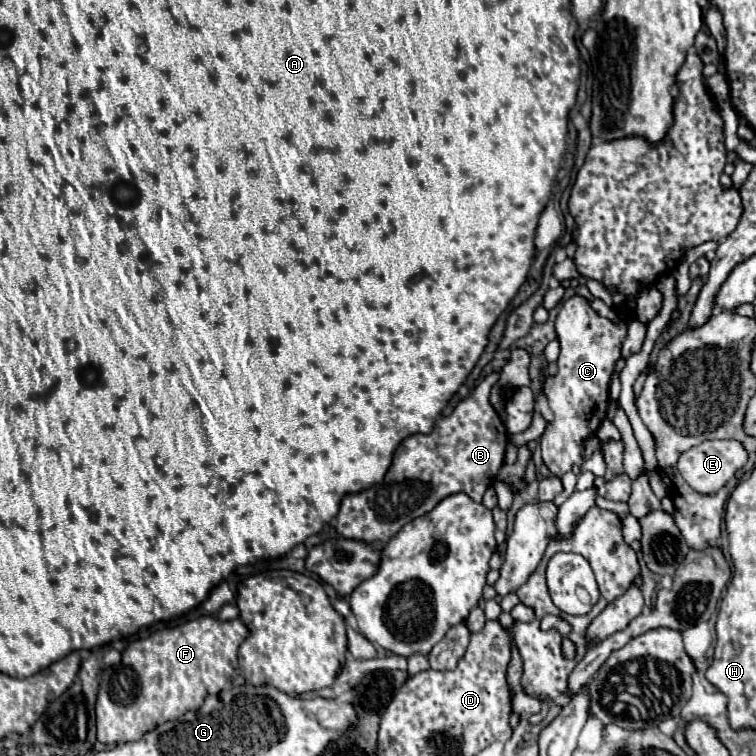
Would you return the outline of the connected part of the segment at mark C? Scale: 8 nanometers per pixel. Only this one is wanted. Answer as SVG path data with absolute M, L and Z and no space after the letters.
M573 295L563 303L555 319L555 329L561 343L557 361L559 371L555 377L547 377L545 383L545 393L555 419L547 423L541 435L541 453L547 469L561 479L575 463L581 465L585 461L583 441L595 435L601 421L607 417L611 401L609 381L613 375L613 365L621 357L621 345L627 337L627 323L611 323L607 317L597 315L585 297Z

